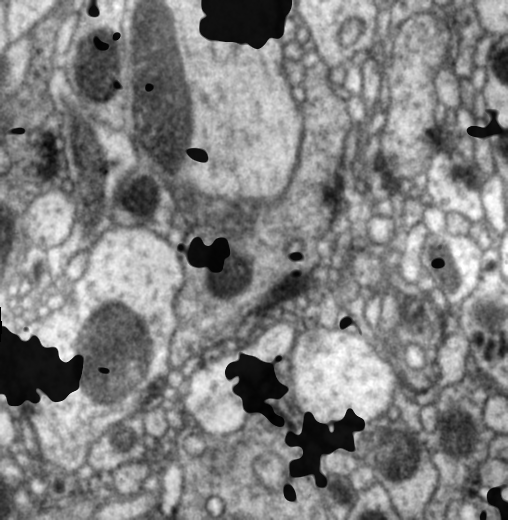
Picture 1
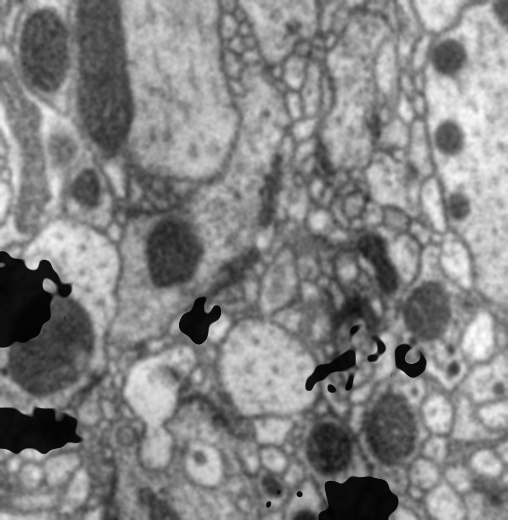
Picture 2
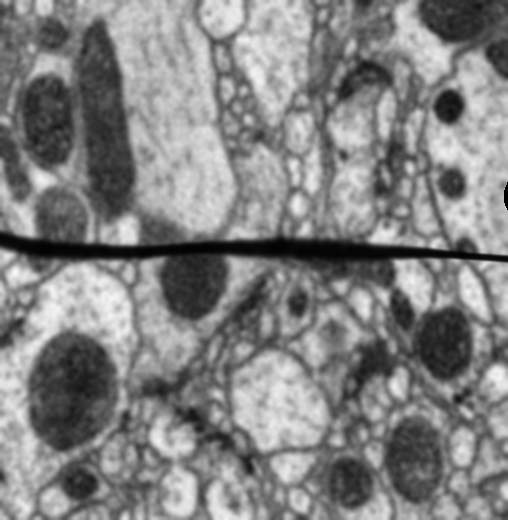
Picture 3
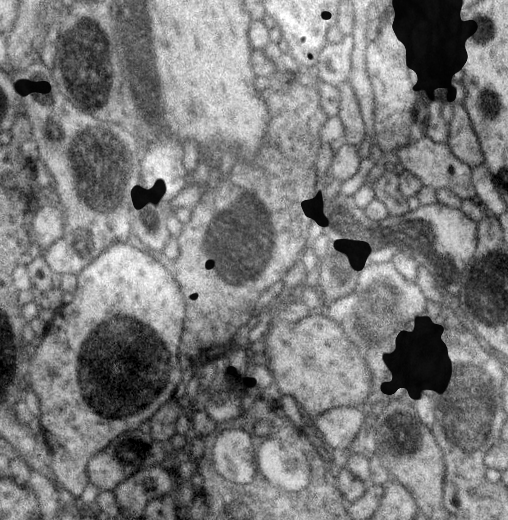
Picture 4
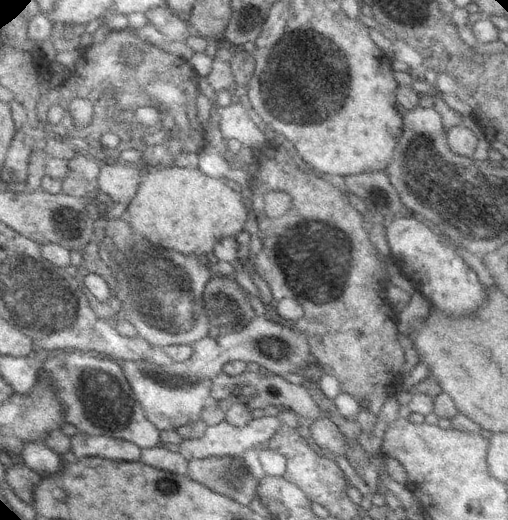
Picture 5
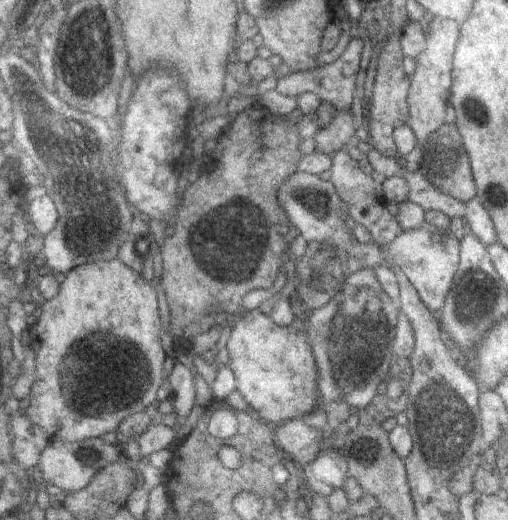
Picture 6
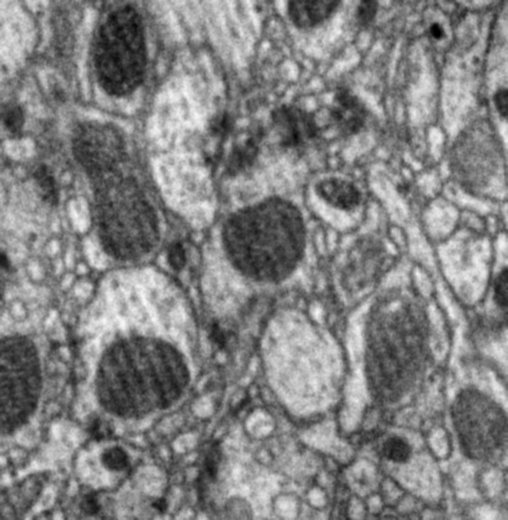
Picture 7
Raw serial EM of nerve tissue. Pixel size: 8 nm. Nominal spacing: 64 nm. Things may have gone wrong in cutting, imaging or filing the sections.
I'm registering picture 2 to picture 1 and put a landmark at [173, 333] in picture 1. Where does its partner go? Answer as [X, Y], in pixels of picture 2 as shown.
[106, 322]

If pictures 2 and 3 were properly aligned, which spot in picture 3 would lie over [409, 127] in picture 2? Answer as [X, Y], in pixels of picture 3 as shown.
[412, 183]

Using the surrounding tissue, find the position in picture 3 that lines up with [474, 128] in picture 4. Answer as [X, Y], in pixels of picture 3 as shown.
[436, 201]

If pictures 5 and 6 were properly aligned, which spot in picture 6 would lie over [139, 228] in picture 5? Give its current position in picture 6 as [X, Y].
[321, 393]

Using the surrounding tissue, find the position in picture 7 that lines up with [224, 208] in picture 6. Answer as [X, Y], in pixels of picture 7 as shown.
[256, 208]

